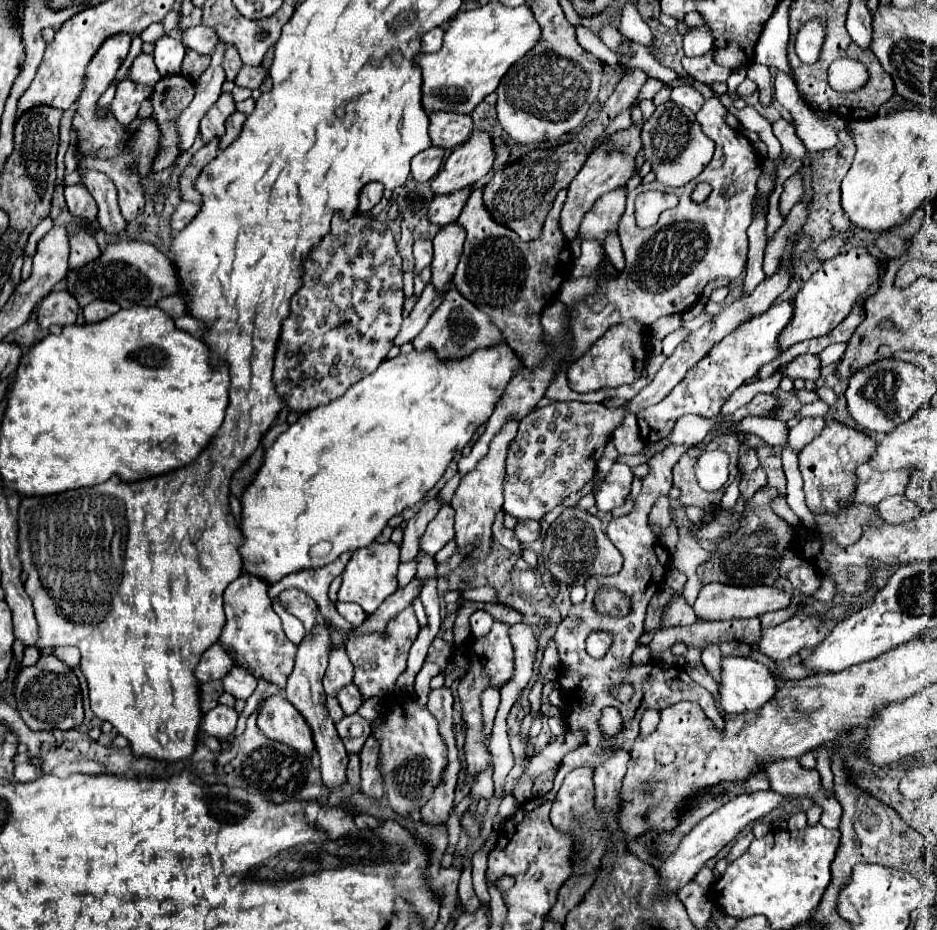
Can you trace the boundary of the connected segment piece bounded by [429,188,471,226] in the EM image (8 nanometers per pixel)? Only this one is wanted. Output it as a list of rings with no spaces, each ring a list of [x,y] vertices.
[[[471,188],[459,190],[457,194],[447,194],[441,198],[433,198],[433,202],[429,204],[429,222],[445,226],[457,220],[457,214],[461,212],[461,206],[465,206],[467,198],[471,194]]]

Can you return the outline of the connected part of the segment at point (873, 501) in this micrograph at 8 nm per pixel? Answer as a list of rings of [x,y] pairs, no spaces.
[[[865,462],[855,468],[857,484],[847,504],[867,504],[877,506],[877,502],[885,500],[893,494],[903,494],[905,482],[911,470],[891,470],[891,472],[873,472],[873,468]]]

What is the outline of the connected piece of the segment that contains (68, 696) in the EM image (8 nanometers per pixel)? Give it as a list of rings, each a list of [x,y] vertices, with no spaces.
[[[55,654],[41,656],[35,666],[21,668],[15,686],[15,702],[31,730],[71,730],[83,722],[83,698],[75,672]]]

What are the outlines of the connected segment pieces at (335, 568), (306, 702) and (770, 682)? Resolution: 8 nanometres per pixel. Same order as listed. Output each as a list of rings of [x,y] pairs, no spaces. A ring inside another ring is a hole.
[[[343,552],[337,560],[333,560],[329,566],[323,566],[323,568],[317,568],[317,570],[301,570],[301,574],[291,574],[289,578],[277,582],[277,586],[269,586],[269,596],[275,598],[279,592],[283,590],[289,590],[289,588],[299,588],[299,590],[305,590],[305,594],[309,594],[311,598],[315,598],[317,606],[319,606],[319,616],[325,616],[329,618],[329,622],[341,630],[341,634],[347,634],[353,630],[351,624],[347,624],[333,608],[333,602],[329,602],[327,598],[327,590],[329,590],[329,584],[333,582],[335,576],[339,576],[347,562],[351,560],[351,554],[353,552]]]
[[[325,620],[323,624],[321,622],[315,624],[315,628],[299,644],[295,670],[289,676],[289,682],[287,682],[287,688],[285,688],[285,696],[299,710],[299,714],[303,716],[303,720],[309,724],[309,728],[313,732],[315,750],[317,750],[317,754],[321,758],[323,782],[327,786],[339,786],[339,784],[343,784],[347,780],[347,776],[345,776],[347,752],[345,752],[345,746],[343,746],[341,738],[337,736],[333,720],[329,718],[327,708],[325,708],[325,690],[323,690],[321,680],[323,680],[323,674],[325,674],[325,668],[327,668],[329,650],[331,650],[331,630],[329,630],[329,622]]]
[[[721,658],[721,684],[719,684],[719,704],[723,712],[741,712],[741,710],[757,710],[769,698],[773,698],[773,690],[777,690],[779,682],[769,674],[767,666],[749,660],[749,658]]]

